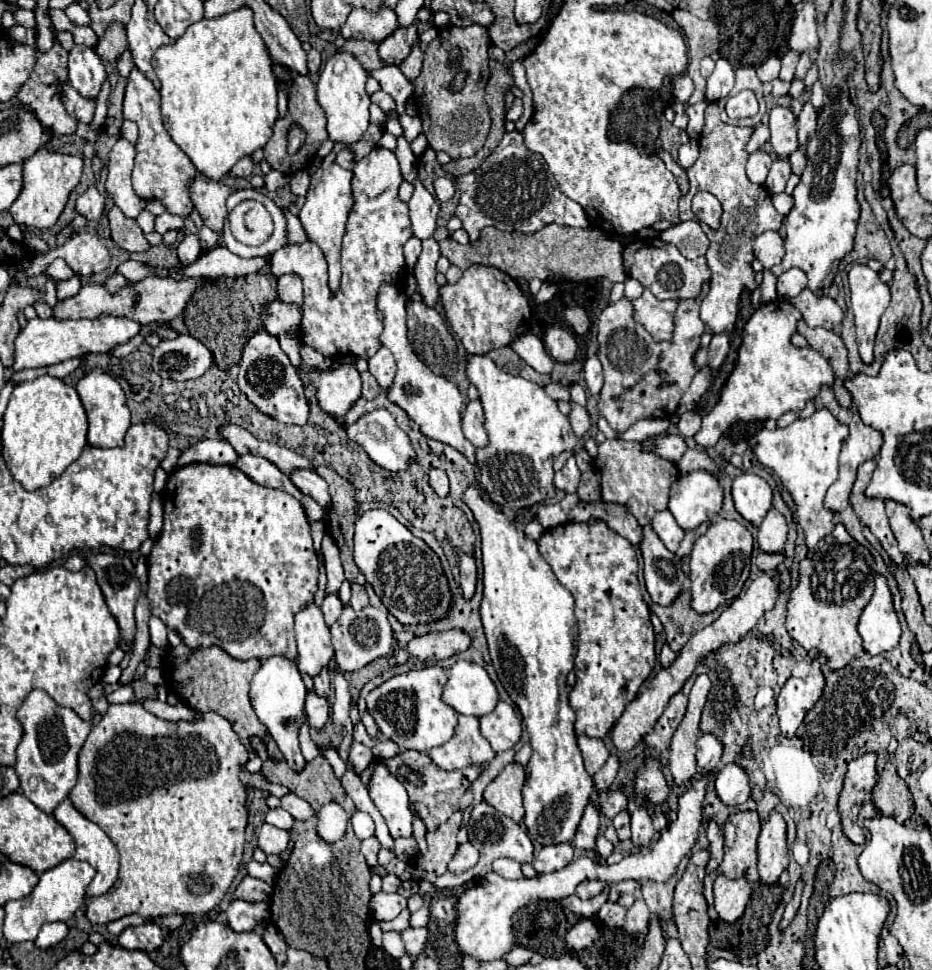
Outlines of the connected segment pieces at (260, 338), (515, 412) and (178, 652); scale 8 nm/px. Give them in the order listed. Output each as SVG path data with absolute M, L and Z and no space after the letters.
M266 331L254 333L244 345L238 387L262 413L274 417L280 423L304 425L308 421L308 401L304 397L304 387L298 371L290 365L290 359L282 351L280 343L274 341L274 337L270 337Z
M470 355L466 375L470 383L476 385L486 413L490 445L476 449L476 457L480 485L486 489L488 497L508 515L554 497L552 463L560 453L574 451L580 441L568 417L558 411L556 401L550 399L540 385L496 367L488 355Z
M182 643L168 651L168 663L172 665L172 675L174 675L174 679L168 681L170 689L186 705L190 705L196 711L218 711L222 717L226 717L234 725L234 731L240 735L240 739L244 741L248 749L250 749L248 745L250 735L258 735L258 737L266 735L266 727L256 717L248 697L250 679L260 667L260 659L240 661L230 657L222 647L216 647L216 645L208 649L190 651L190 647Z

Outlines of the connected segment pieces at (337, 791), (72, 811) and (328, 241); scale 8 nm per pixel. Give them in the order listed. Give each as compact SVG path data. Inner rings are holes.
M318 755L314 761L310 761L300 773L294 771L294 769L290 769L290 765L288 765L284 759L278 759L278 761L268 759L268 761L264 761L264 765L262 765L262 773L266 775L266 779L268 779L270 783L286 785L286 787L288 787L292 793L296 793L300 799L308 801L314 811L320 811L320 807L326 805L326 803L330 803L330 801L340 803L340 805L346 809L346 813L354 813L354 811L356 811L354 801L352 801L352 799L348 797L348 793L344 791L340 779L334 775L334 769L332 769L330 763L324 759L324 755Z
M68 797L54 809L54 817L70 831L70 835L72 835L74 841L76 841L73 858L80 861L88 861L88 863L96 869L96 877L90 881L90 885L88 885L88 889L86 889L86 897L90 899L90 897L98 897L98 895L108 893L108 891L114 887L116 879L118 879L118 869L120 869L120 853L118 853L116 845L110 841L110 837L108 837L96 823L88 821L88 819L72 805L72 801L70 801Z
M334 145L332 153L328 157L324 157L320 169L312 175L312 183L306 195L306 201L298 213L306 235L310 241L318 243L320 249L324 251L326 259L328 259L328 273L330 273L330 289L336 291L340 285L340 247L342 247L342 235L346 229L346 219L350 213L350 205L352 205L352 189L350 189L350 181L352 181L352 171L340 169L340 165L336 165L336 153L340 151L340 145Z

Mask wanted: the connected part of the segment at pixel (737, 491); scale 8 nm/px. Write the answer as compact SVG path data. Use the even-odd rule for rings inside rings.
M742 473L734 479L732 497L738 513L756 527L772 507L772 487L766 483L766 479L754 473Z

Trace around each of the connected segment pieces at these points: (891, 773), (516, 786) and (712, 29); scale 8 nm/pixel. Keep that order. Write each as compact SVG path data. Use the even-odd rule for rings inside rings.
M886 763L872 791L872 801L882 815L894 817L898 823L904 823L914 813L912 793L892 763Z
M520 763L506 765L504 771L486 787L484 791L486 803L490 803L506 817L520 821L524 817L524 807L520 797L524 781L526 781L526 771Z
M674 9L672 11L674 21L680 25L686 41L688 41L688 69L686 73L694 79L694 93L688 101L688 105L696 105L704 99L706 91L706 79L700 75L700 59L706 55L712 55L718 51L718 29L714 21L698 19L690 11Z

